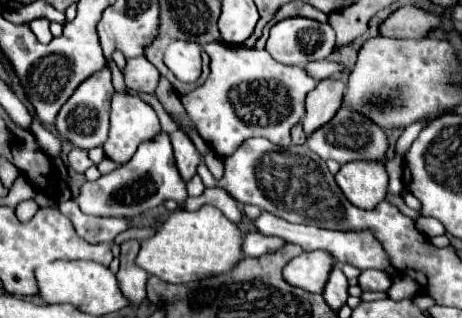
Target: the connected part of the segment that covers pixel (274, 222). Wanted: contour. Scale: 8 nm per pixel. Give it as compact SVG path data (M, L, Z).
M261 212L261 216L253 220L253 226L257 232L261 232L265 236L281 236L291 244L299 244L307 252L309 250L327 250L339 264L351 264L359 270L369 270L369 268L387 270L391 266L389 256L385 254L385 248L375 240L373 232L367 232L367 230L359 230L359 232L323 230L317 226L307 226L307 224L291 224L291 222L279 218L275 214L269 214L269 212Z

